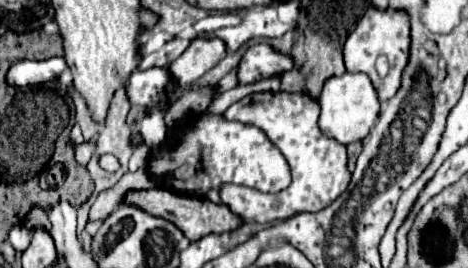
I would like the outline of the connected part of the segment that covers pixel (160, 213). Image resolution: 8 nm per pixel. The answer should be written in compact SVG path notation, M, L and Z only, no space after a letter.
M153 187L153 189L145 189L145 191L127 191L123 203L127 205L135 205L139 209L143 209L145 213L151 213L155 217L163 217L167 221L171 221L177 229L183 231L183 235L191 241L197 241L199 237L211 235L211 233L223 233L223 231L233 231L241 225L241 219L237 215L233 215L229 211L227 205L215 205L209 199L199 199L199 197L187 197L169 189L161 189L161 187Z

